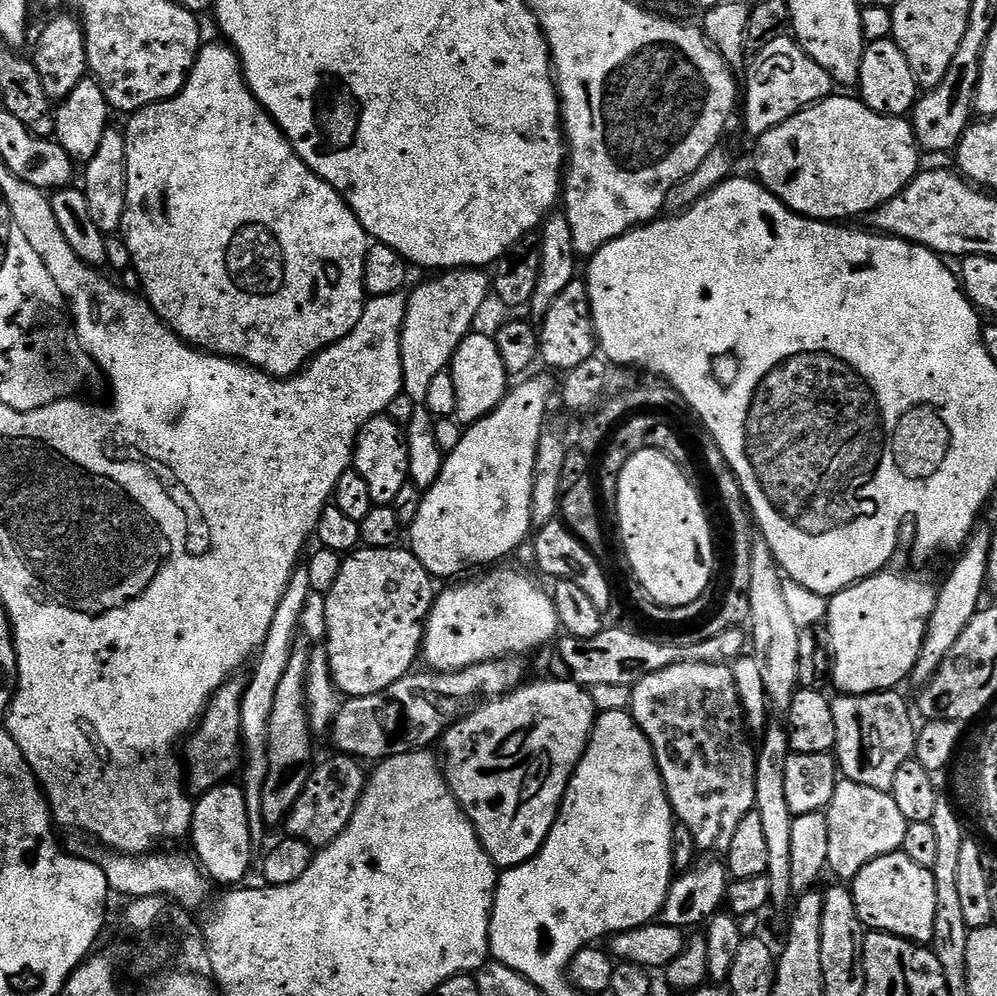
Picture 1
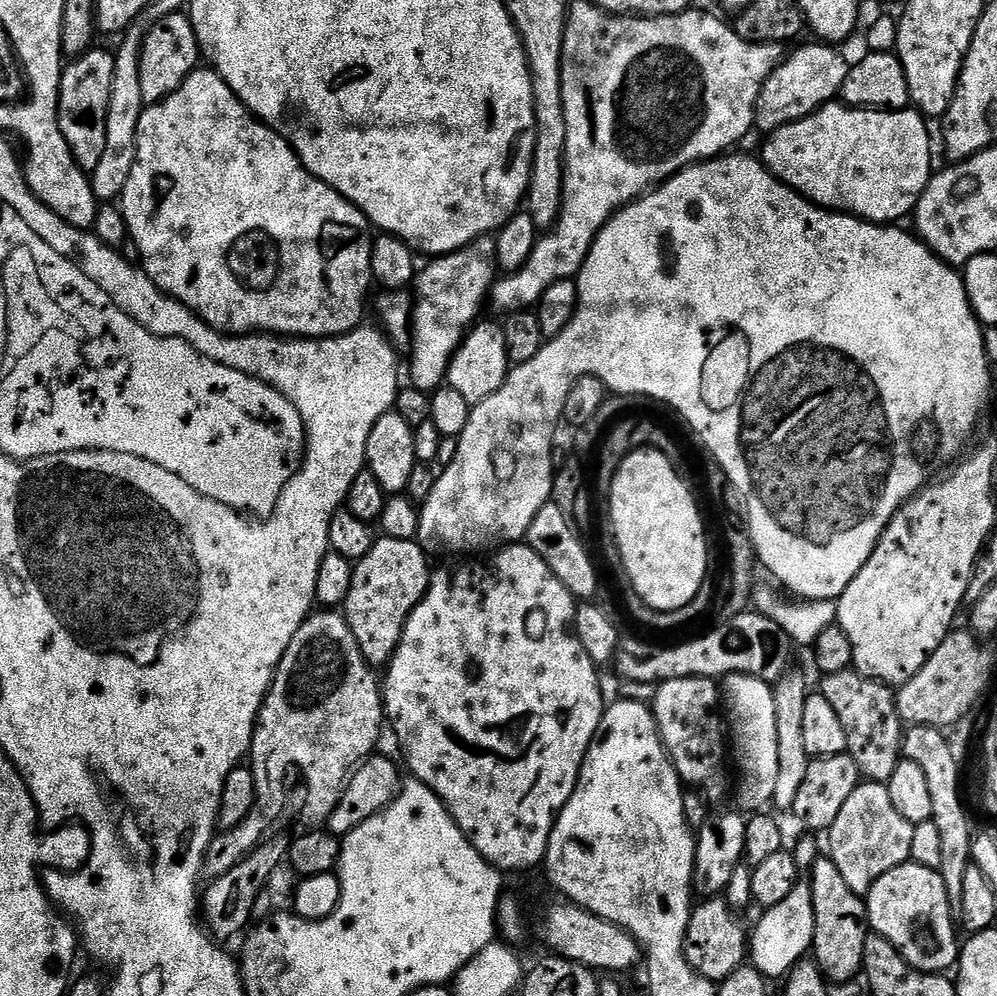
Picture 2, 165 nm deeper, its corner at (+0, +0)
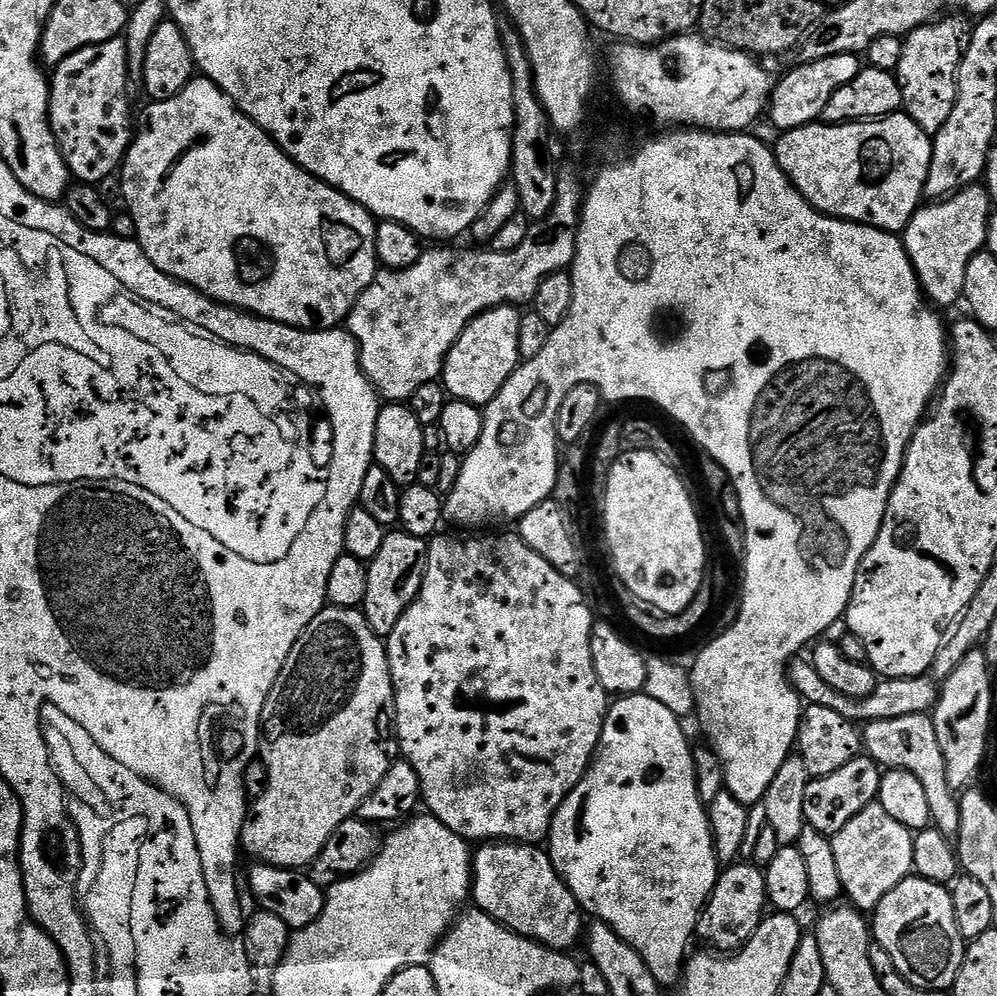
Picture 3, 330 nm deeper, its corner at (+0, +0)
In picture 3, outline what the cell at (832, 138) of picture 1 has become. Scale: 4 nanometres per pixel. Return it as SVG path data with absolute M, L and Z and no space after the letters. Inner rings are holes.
M898 111L894 115L884 116L880 120L862 120L855 124L813 122L801 128L791 128L791 130L781 135L780 141L774 145L774 151L776 164L788 175L789 182L803 194L804 199L813 208L817 208L826 216L835 216L838 220L849 220L851 224L865 224L883 232L900 234L903 233L905 226L910 222L910 218L916 213L917 208L921 207L922 201L925 199L924 187L928 181L928 171L932 161L932 136L924 132L922 126L918 126L918 122L914 122L903 111Z

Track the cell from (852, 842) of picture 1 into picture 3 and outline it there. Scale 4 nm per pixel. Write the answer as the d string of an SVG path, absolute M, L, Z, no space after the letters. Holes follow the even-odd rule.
M879 802L866 806L862 814L854 814L854 818L850 818L850 822L838 830L838 834L832 837L834 859L842 878L844 896L852 899L849 900L851 907L859 908L865 914L875 912L878 902L882 902L882 898L886 898L894 886L913 875L913 835L912 829L890 818Z

